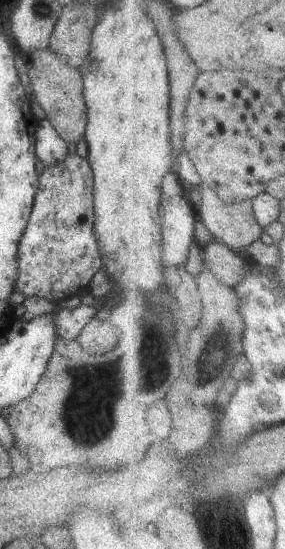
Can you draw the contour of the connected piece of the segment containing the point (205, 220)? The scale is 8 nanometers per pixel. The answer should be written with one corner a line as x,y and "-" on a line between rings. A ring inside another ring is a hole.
207,184
198,187
202,199
198,207
200,221
215,241
241,251
261,239
264,229
255,217
251,200
227,205

